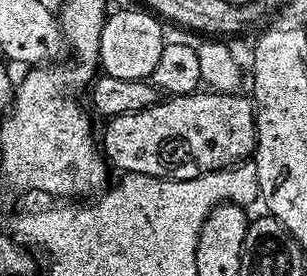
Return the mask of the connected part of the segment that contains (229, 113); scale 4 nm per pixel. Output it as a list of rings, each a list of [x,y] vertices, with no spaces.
[[[196,92],[164,97],[141,112],[129,112],[116,118],[106,119],[107,126],[101,130],[103,157],[112,167],[115,166],[127,176],[164,178],[170,182],[193,180],[214,170],[243,164],[255,152],[255,112],[250,97],[242,93],[220,94],[218,92]]]

